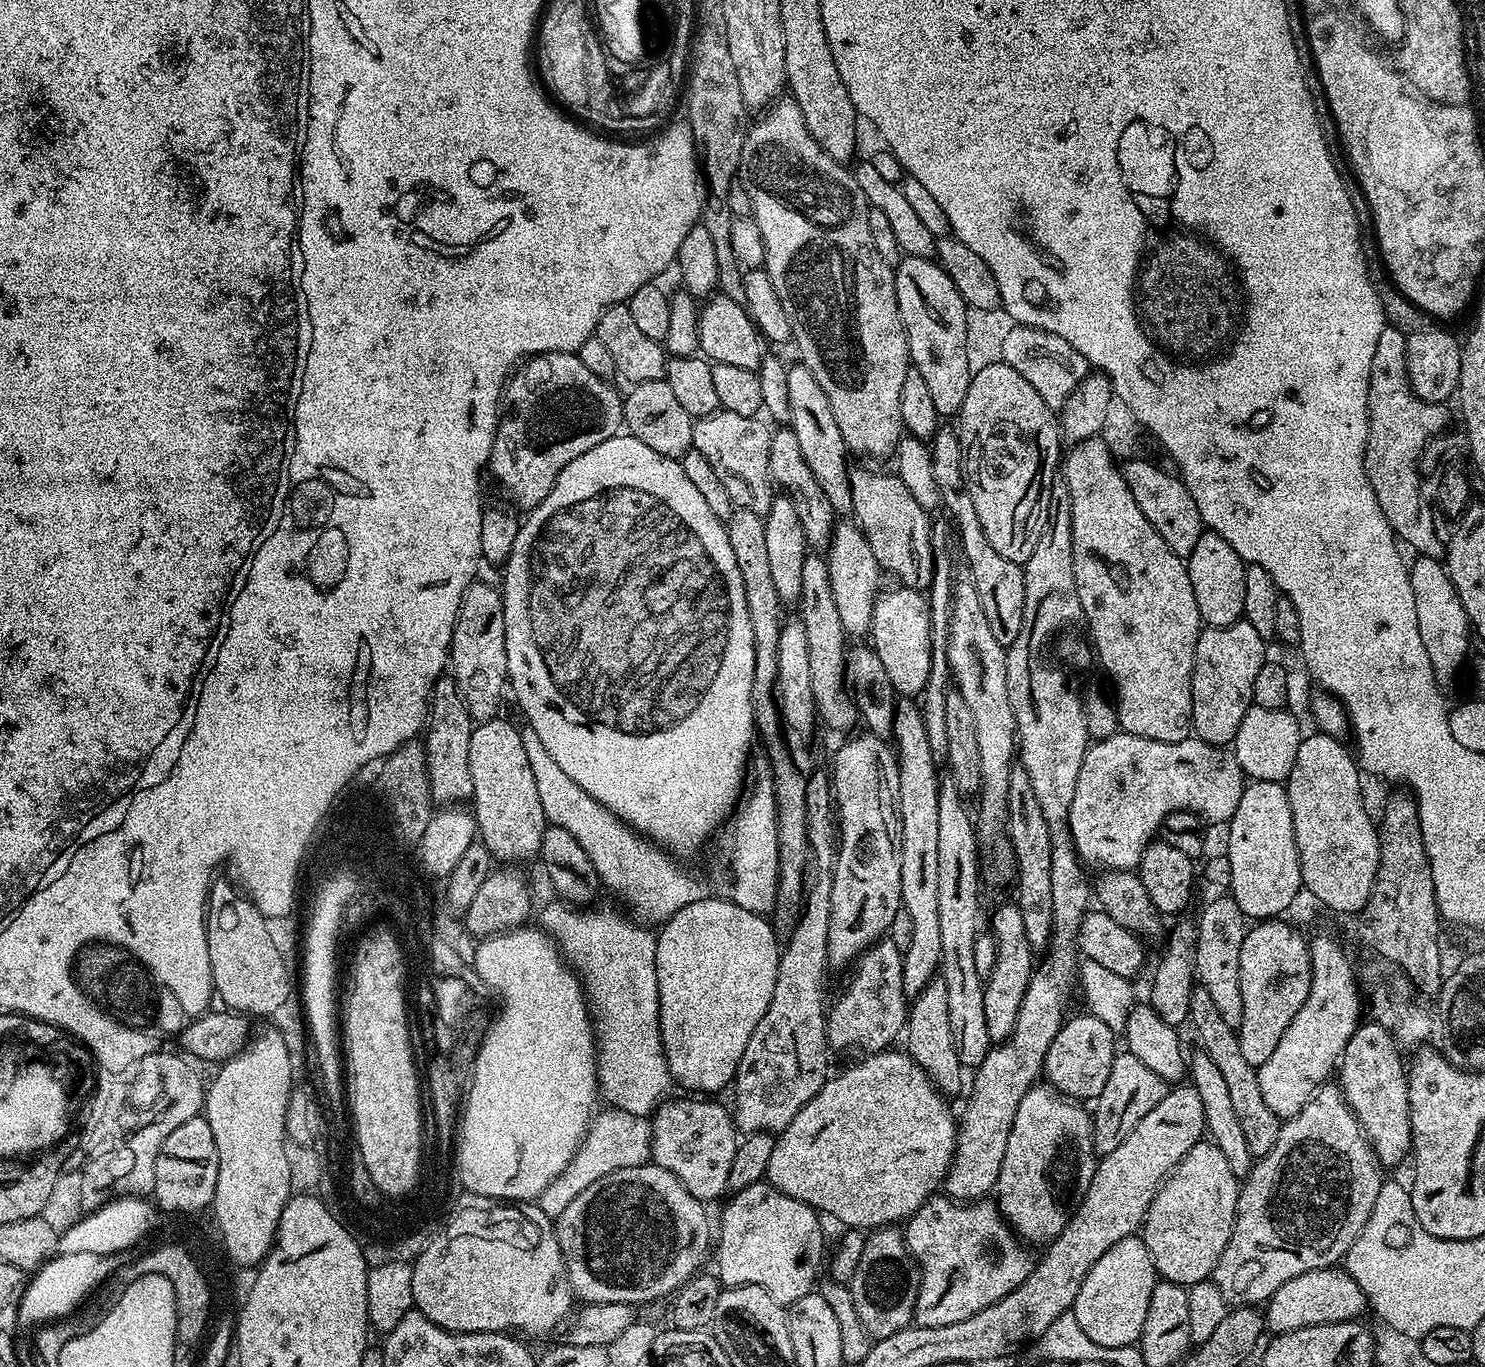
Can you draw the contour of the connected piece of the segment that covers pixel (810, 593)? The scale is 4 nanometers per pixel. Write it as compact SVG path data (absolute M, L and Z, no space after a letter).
M809 554L802 562L802 584L798 601L799 619L806 626L806 643L810 649L810 683L814 686L814 698L822 724L836 732L848 734L858 724L856 703L852 700L844 682L844 654L846 651L846 633L838 618L838 609L834 594L830 590L828 562L823 555Z

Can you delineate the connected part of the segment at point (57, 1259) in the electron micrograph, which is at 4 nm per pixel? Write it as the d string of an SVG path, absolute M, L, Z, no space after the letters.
M64 1252L51 1257L40 1271L32 1277L24 1296L20 1299L18 1311L24 1324L43 1325L70 1315L85 1303L101 1287L108 1276L115 1274L126 1264L123 1255Z

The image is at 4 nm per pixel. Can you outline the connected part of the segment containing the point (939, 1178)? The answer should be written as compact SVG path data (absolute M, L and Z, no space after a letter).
M885 1050L865 1055L865 1060L850 1065L845 1072L838 1073L836 1077L833 1075L828 1078L821 1089L818 1090L818 1094L806 1102L798 1110L793 1121L778 1133L774 1151L770 1153L767 1183L773 1184L782 1194L786 1194L803 1204L808 1204L816 1209L817 1213L823 1214L825 1217L827 1217L826 1215L833 1216L838 1223L844 1224L845 1229L875 1230L896 1226L907 1221L908 1217L913 1216L931 1196L937 1195L938 1189L948 1176L948 1171L952 1165L952 1155L956 1152L958 1120L957 1117L952 1117L952 1112L948 1109L947 1102L944 1101L947 1099L942 1095L940 1089L933 1084L930 1077L924 1073L922 1066L918 1066L918 1062L913 1060L907 1051L894 1051Z

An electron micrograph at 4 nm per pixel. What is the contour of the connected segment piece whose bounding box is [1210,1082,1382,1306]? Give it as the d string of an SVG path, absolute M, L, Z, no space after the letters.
M1335 1083L1323 1084L1297 1116L1289 1116L1281 1123L1274 1150L1253 1163L1252 1171L1240 1185L1230 1242L1226 1242L1226 1250L1222 1250L1222 1258L1218 1258L1210 1277L1229 1305L1263 1305L1282 1282L1290 1282L1290 1278L1298 1278L1298 1274L1310 1270L1339 1265L1362 1226L1366 1226L1370 1210L1374 1210L1382 1183L1380 1171L1380 1159L1352 1113L1348 1099Z

